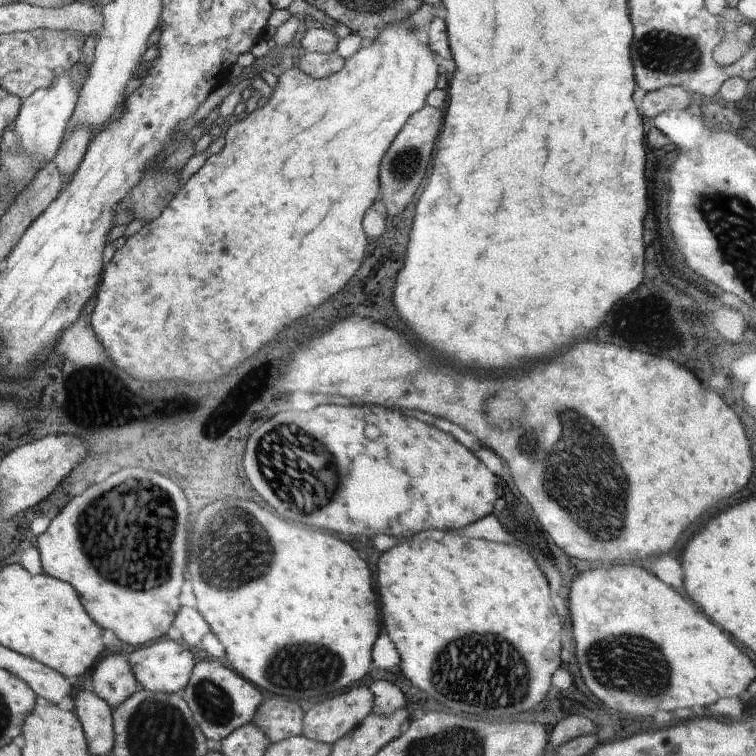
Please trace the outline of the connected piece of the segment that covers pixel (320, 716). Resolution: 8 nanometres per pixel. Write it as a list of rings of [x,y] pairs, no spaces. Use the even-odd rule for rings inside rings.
[[[358,686],[332,698],[310,703],[303,718],[303,735],[316,742],[334,744],[344,735],[354,730],[362,720],[373,712],[373,696],[369,687]]]

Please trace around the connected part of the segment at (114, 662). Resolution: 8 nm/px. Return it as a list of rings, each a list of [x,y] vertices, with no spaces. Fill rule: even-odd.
[[[112,652],[106,658],[100,658],[94,667],[96,668],[92,674],[90,688],[96,693],[96,696],[100,696],[104,702],[107,702],[112,710],[124,703],[124,700],[128,700],[140,688],[126,657],[118,652]]]

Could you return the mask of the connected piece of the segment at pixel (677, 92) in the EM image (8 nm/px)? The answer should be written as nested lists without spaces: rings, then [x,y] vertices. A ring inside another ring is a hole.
[[[680,86],[660,88],[645,94],[640,103],[640,114],[654,121],[661,113],[687,109],[697,98]]]

